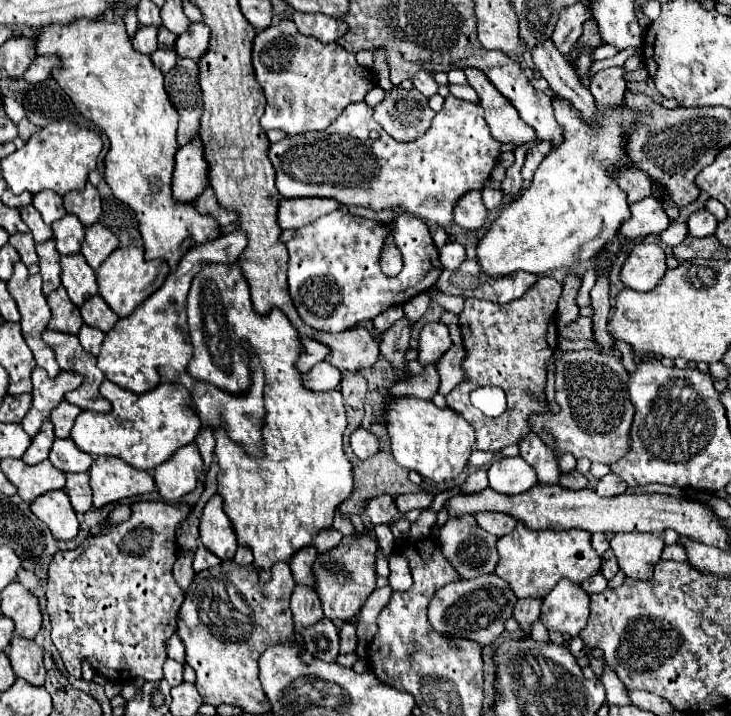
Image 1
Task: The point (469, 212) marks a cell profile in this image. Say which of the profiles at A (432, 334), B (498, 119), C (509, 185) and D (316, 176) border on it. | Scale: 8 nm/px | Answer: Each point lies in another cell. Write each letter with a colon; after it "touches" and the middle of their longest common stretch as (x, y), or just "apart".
A: apart
B: apart
C: apart
D: touches (460, 198)

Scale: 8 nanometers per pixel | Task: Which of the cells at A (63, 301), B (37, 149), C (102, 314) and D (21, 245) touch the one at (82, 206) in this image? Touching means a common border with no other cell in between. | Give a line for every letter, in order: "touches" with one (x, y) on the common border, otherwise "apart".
A: apart
B: touches (75, 190)
C: apart
D: apart

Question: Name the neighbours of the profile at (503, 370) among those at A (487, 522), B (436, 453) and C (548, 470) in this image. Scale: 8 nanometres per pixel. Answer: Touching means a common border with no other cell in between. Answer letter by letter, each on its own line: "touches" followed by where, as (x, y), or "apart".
A: apart
B: touches (467, 421)
C: touches (523, 436)

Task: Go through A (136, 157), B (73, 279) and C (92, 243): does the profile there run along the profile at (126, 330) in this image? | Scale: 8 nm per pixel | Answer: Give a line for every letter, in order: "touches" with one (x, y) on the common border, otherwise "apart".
A: touches (191, 248)
B: apart
C: apart

